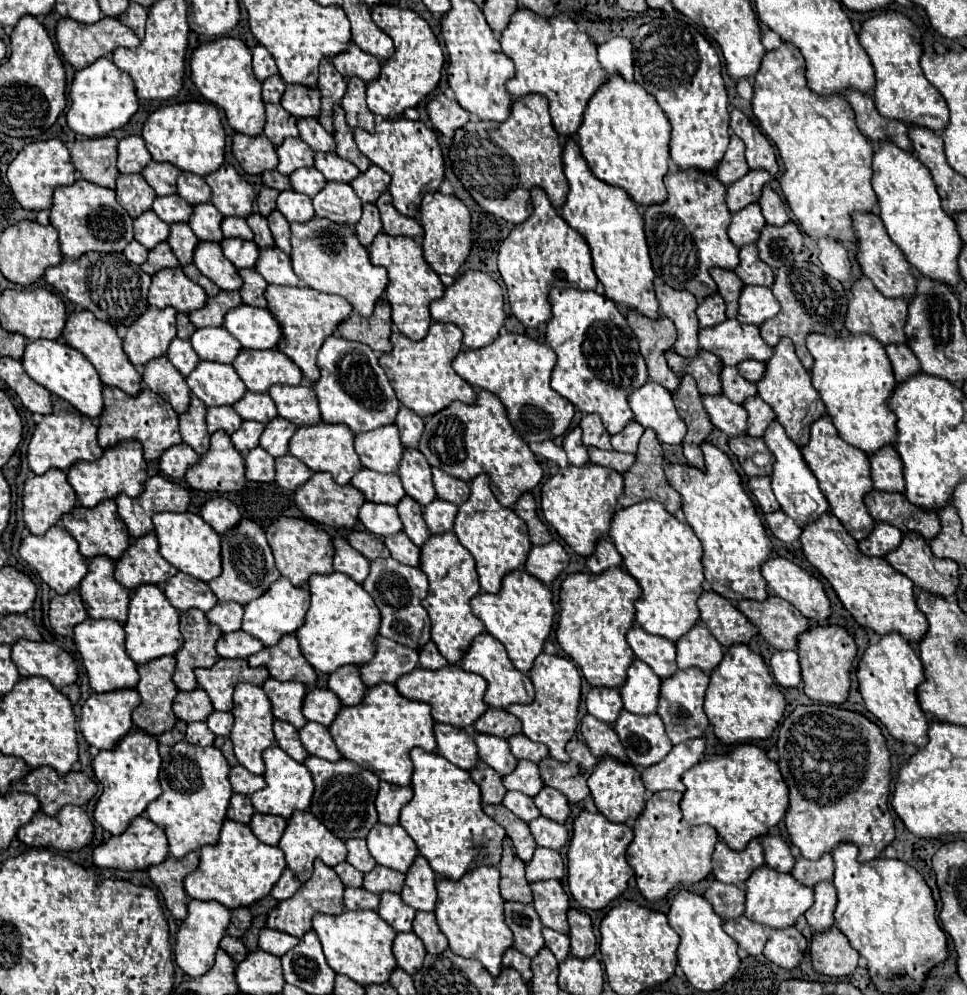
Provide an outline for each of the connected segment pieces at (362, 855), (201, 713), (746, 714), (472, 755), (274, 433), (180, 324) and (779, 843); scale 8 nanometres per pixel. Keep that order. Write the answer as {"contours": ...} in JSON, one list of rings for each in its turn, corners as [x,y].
{"contours":[[[[346,840],[346,848],[348,848],[348,856],[346,856],[346,862],[352,864],[354,868],[358,868],[360,872],[370,872],[374,866],[376,866],[376,860],[370,856],[368,852],[368,846],[366,846],[366,840]]],[[[194,688],[190,692],[178,690],[172,710],[180,720],[196,722],[196,720],[206,720],[214,708],[208,694],[202,688]]],[[[734,644],[724,652],[722,662],[710,672],[710,686],[706,690],[704,712],[714,726],[714,734],[724,744],[742,744],[750,740],[764,740],[772,734],[784,716],[786,700],[762,656],[746,644]]],[[[434,724],[436,736],[436,752],[456,764],[462,770],[470,770],[478,760],[478,750],[468,730],[450,726],[450,724]]],[[[274,418],[274,422],[268,422],[264,426],[262,438],[260,438],[260,446],[272,454],[272,456],[284,456],[288,454],[288,440],[294,434],[296,426],[284,418]]],[[[186,314],[176,316],[176,328],[178,328],[178,338],[190,338],[192,332],[196,330],[196,326],[188,320]]],[[[766,834],[760,838],[762,848],[764,848],[764,860],[770,868],[774,868],[776,872],[790,872],[794,858],[790,852],[790,846],[774,834]]]]}

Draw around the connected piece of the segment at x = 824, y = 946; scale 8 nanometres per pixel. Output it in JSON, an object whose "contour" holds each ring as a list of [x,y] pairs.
{"contour":[[[836,926],[812,936],[810,956],[814,970],[826,976],[850,976],[860,958],[850,946],[848,938]]]}

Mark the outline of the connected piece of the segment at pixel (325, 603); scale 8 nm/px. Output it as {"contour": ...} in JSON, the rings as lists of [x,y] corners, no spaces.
{"contour":[[[342,572],[312,574],[308,580],[312,604],[304,618],[304,626],[296,632],[304,658],[324,674],[344,664],[364,664],[374,656],[374,636],[380,628],[380,610],[372,596]]]}

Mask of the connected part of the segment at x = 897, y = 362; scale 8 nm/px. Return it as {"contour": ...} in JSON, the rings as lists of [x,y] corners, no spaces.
{"contour":[[[890,344],[890,346],[886,346],[886,354],[892,362],[894,376],[898,382],[916,374],[916,370],[920,372],[920,362],[916,360],[916,356],[912,354],[912,350],[906,344]]]}

